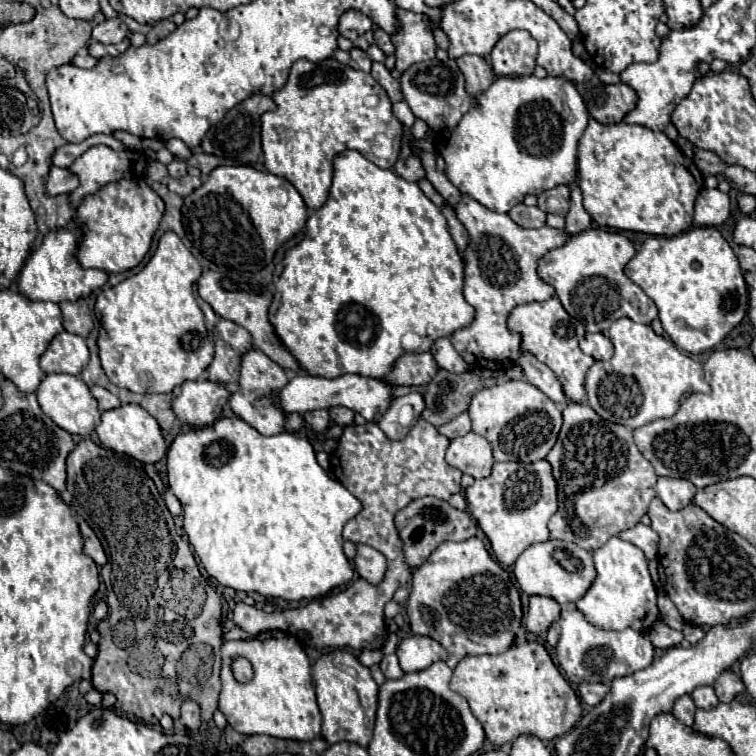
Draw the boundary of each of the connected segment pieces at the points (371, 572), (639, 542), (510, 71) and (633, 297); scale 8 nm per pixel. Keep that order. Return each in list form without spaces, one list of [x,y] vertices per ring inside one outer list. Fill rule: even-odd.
[[[358,545],[356,549],[356,557],[354,557],[354,567],[358,571],[358,575],[368,581],[370,585],[378,585],[384,579],[386,573],[386,557],[376,551],[370,545]]]
[[[638,523],[634,529],[622,531],[618,537],[636,545],[638,549],[642,549],[648,561],[658,557],[658,533],[654,533],[652,527],[646,527],[646,525]]]
[[[526,31],[506,33],[492,49],[490,61],[496,75],[532,75],[538,45]]]
[[[588,229],[580,235],[572,235],[562,247],[548,251],[538,263],[538,275],[556,289],[564,309],[574,319],[582,321],[590,333],[610,329],[620,317],[630,317],[636,323],[650,323],[658,317],[654,301],[624,275],[624,267],[634,255],[636,249],[632,241],[622,233]]]

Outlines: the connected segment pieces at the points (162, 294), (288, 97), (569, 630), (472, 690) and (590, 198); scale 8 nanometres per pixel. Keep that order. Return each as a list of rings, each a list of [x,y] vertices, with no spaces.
[[[166,231],[158,241],[152,259],[140,273],[124,279],[116,287],[100,291],[100,295],[96,297],[96,313],[100,313],[101,321],[98,347],[102,369],[114,385],[130,389],[134,393],[170,393],[184,381],[194,381],[204,375],[214,357],[214,343],[208,335],[204,315],[198,307],[196,281],[200,275],[202,267],[191,251],[184,247],[174,231]]]
[[[300,59],[292,65],[284,87],[272,93],[272,99],[276,103],[276,109],[260,117],[264,167],[272,175],[288,179],[302,195],[306,207],[320,209],[326,203],[332,181],[332,159],[346,149],[360,151],[380,169],[390,169],[394,165],[402,143],[402,123],[392,113],[392,101],[388,93],[378,85],[378,81],[372,79],[370,73],[356,71],[334,59],[326,59],[320,63]]]
[[[564,609],[564,611],[560,611],[560,617],[558,617],[556,623],[560,627],[560,639],[558,639],[558,645],[556,645],[556,657],[558,657],[560,667],[566,673],[568,681],[572,681],[572,677],[574,677],[576,679],[574,683],[578,683],[578,681],[586,681],[586,683],[610,683],[612,679],[636,673],[636,671],[648,667],[654,661],[656,649],[654,649],[654,645],[652,645],[652,641],[648,637],[648,633],[638,633],[634,629],[612,631],[612,629],[594,627],[592,623],[586,621],[586,617],[578,609],[570,609],[570,611]]]
[[[540,643],[512,645],[500,655],[476,655],[462,659],[454,669],[450,689],[468,701],[474,717],[484,727],[486,739],[496,747],[512,743],[524,733],[550,741],[570,731],[582,715],[576,693]]]
[[[590,119],[578,141],[578,185],[586,213],[600,227],[672,237],[692,227],[694,201],[704,177],[666,133],[624,121],[602,125]]]

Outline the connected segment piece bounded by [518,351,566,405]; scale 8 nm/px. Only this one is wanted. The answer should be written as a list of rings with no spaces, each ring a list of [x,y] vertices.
[[[522,351],[520,357],[518,357],[518,365],[524,369],[524,375],[526,375],[528,383],[538,387],[554,403],[566,405],[566,395],[562,391],[560,381],[556,379],[556,375],[544,363],[538,363],[538,359],[532,353]]]

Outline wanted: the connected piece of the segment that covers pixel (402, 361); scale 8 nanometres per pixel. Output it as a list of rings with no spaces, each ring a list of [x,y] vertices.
[[[404,353],[396,363],[394,369],[384,377],[386,383],[400,387],[400,385],[426,385],[438,371],[438,363],[434,361],[432,353]]]

